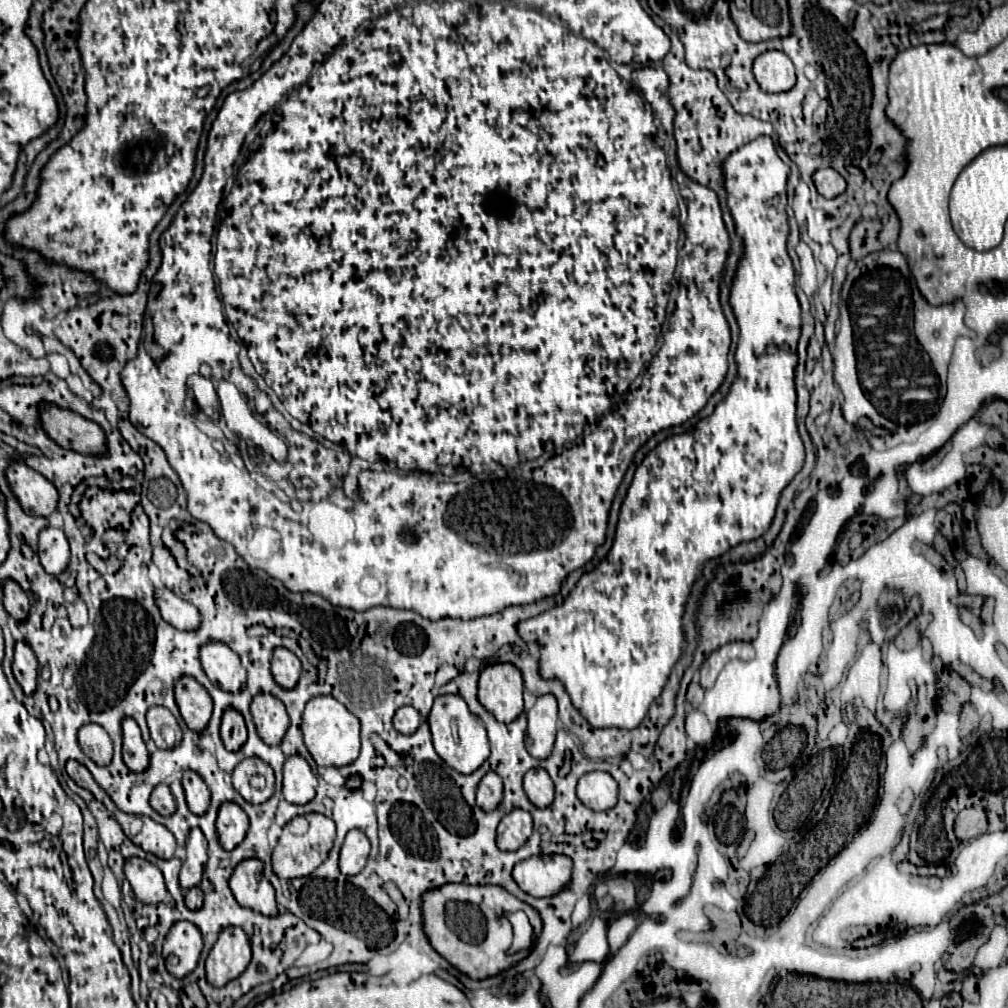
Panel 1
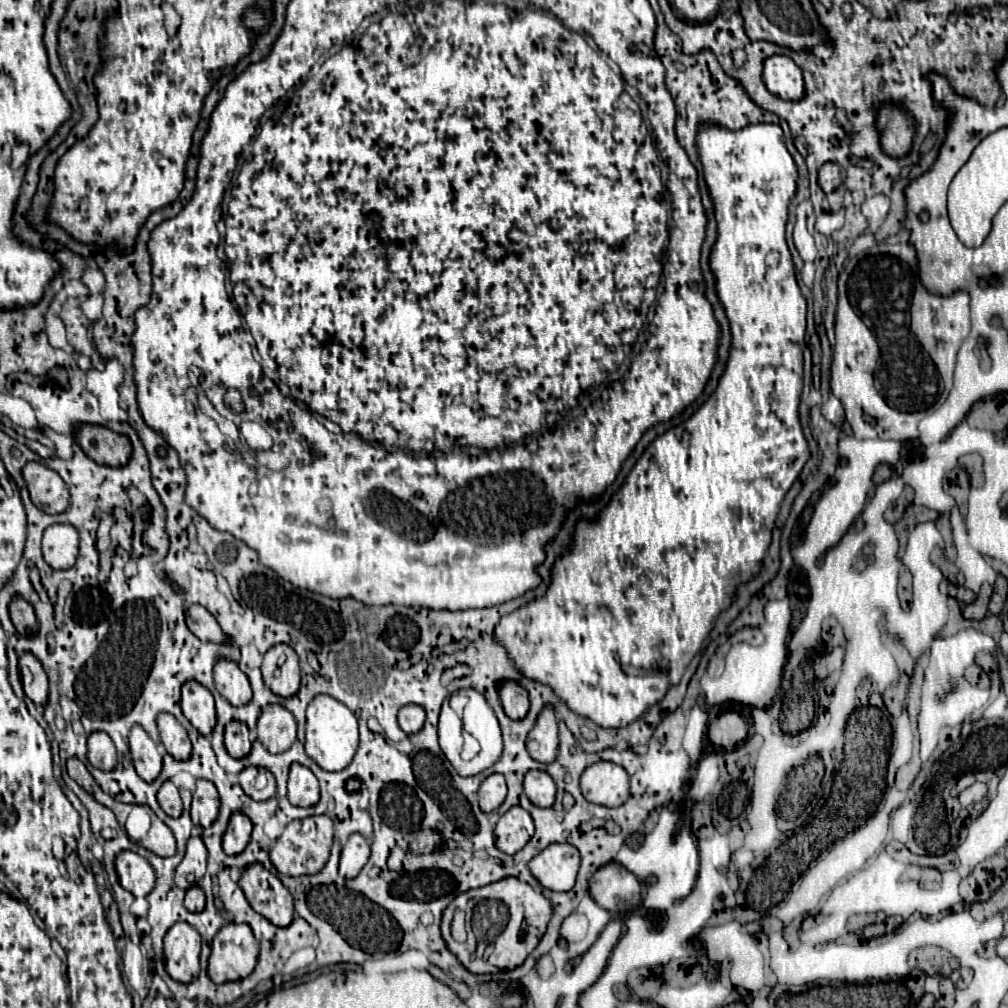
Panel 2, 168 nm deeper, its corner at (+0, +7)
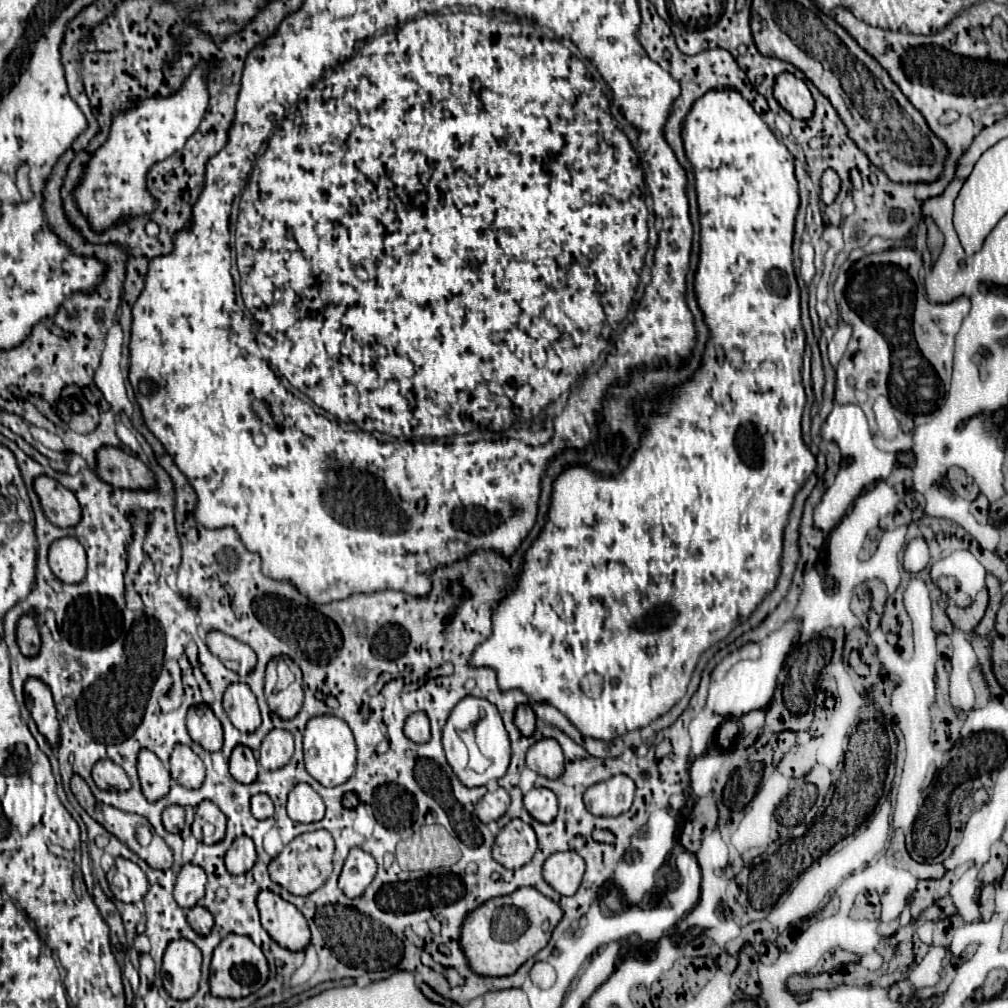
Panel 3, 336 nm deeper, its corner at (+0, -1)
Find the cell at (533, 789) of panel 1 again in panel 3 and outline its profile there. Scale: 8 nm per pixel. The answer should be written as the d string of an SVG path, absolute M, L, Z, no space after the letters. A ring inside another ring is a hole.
M533 787L529 793L525 793L523 803L531 817L541 823L551 823L557 815L557 797L551 789Z

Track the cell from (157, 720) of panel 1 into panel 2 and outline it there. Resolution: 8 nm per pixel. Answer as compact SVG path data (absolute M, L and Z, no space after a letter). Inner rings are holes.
M159 715L157 725L159 725L161 743L165 745L169 755L179 761L189 759L191 757L191 741L189 741L183 725L173 715Z

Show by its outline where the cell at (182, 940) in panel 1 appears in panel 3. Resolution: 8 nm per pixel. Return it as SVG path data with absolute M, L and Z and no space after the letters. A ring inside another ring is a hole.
M175 939L167 945L165 967L161 967L163 987L173 999L195 995L201 979L201 951L189 939Z

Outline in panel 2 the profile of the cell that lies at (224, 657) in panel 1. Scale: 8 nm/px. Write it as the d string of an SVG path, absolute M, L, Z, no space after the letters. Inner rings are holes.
M219 659L215 665L215 689L231 705L245 705L251 701L251 685L247 675L235 661Z

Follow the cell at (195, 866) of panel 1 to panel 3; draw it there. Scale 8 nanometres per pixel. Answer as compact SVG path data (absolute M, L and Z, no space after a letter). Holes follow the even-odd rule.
M193 863L183 865L177 875L177 883L173 891L173 897L179 903L179 907L189 909L197 905L205 895L205 883L207 883L207 875L203 867L193 865Z

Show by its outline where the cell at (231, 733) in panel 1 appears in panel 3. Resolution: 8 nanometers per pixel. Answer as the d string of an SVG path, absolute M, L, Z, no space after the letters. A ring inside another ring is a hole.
M237 745L229 759L229 771L235 781L251 783L257 777L257 763L253 759L253 751L245 745Z

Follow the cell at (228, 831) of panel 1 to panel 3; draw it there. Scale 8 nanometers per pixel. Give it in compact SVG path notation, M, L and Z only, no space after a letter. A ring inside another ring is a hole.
M241 835L229 847L229 851L225 855L225 867L231 875L247 873L255 865L255 859L257 859L257 853L255 853L253 839L247 835Z

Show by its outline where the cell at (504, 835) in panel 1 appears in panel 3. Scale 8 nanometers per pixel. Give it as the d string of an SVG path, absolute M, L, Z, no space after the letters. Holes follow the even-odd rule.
M513 819L505 825L493 845L493 859L507 869L519 869L531 861L537 851L535 831L529 823Z

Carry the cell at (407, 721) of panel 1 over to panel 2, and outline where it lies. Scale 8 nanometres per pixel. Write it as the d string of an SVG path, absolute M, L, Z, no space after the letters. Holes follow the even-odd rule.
M405 705L399 709L399 725L405 733L417 733L421 731L425 723L425 709L419 705Z

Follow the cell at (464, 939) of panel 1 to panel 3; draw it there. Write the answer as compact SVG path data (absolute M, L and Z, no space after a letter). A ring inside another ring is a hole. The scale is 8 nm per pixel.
M521 887L511 895L493 897L483 903L483 907L467 913L467 919L461 925L461 951L465 953L471 971L477 975L513 975L527 959L537 955L547 945L561 917L563 911L555 901L547 899L533 887Z

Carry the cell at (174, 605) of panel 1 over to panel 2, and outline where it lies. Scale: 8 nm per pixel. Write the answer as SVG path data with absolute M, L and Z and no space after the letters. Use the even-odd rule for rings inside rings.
M201 605L189 607L185 611L187 617L187 627L201 639L201 641L211 641L211 643L227 643L231 637L225 635L217 623L217 619Z

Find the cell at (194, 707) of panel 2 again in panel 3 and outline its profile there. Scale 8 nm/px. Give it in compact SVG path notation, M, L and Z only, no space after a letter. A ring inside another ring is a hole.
M201 703L187 711L187 731L195 743L207 751L219 751L223 745L223 729L213 711Z

